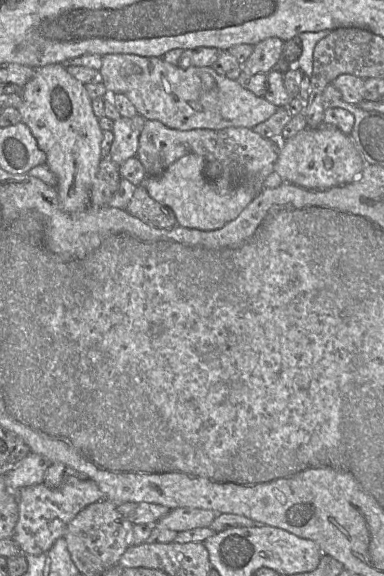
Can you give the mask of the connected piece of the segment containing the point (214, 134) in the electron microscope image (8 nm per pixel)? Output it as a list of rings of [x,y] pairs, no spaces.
[[[146,120],[139,137],[136,157],[149,177],[161,175],[184,155],[194,153],[203,157],[204,175],[221,185],[251,186],[255,194],[264,189],[264,180],[274,172],[280,151],[280,141],[266,139],[250,128],[229,127],[222,130],[193,129],[182,131],[165,126],[157,120]]]

